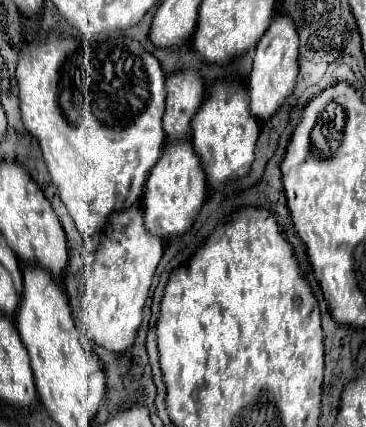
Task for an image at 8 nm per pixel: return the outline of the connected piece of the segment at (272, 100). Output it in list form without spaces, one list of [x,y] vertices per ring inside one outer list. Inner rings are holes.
[[[275,16],[269,24],[267,32],[259,40],[255,48],[255,60],[253,70],[249,76],[249,96],[251,96],[251,114],[259,120],[269,120],[273,114],[283,106],[283,102],[289,98],[289,94],[295,90],[297,84],[297,48],[299,48],[299,36],[295,30],[295,24],[289,16]]]

